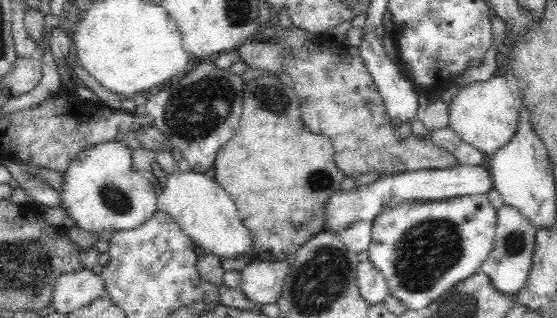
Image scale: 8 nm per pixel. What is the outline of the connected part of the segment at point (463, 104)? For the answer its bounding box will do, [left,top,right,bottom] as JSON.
[448,77,519,157]

